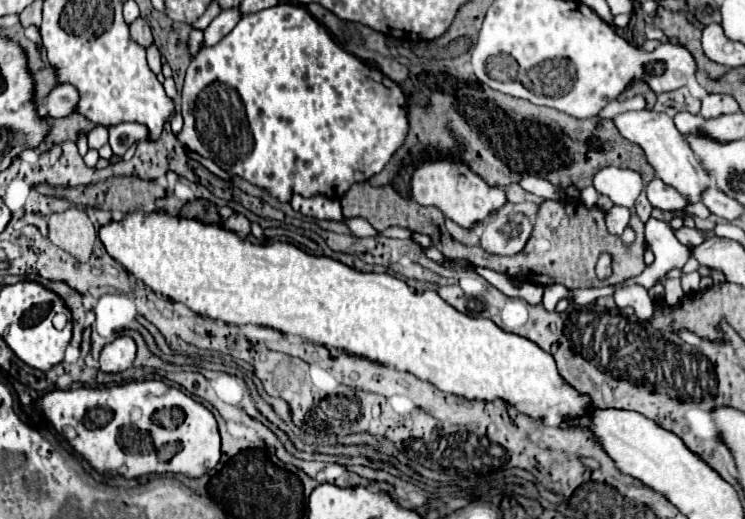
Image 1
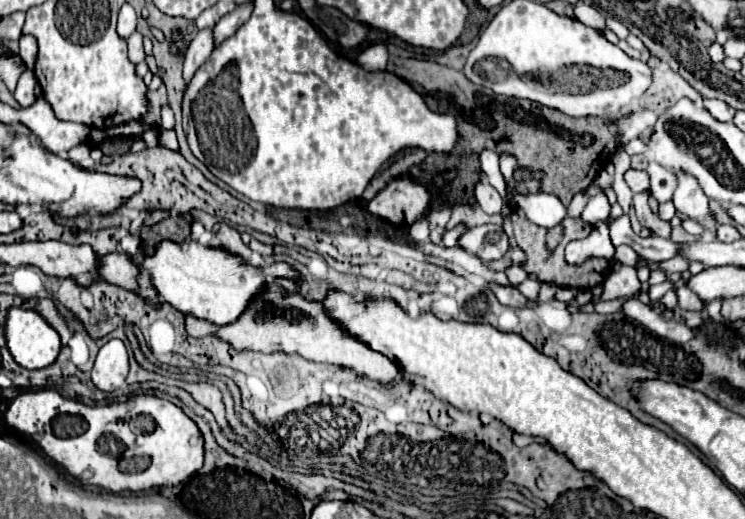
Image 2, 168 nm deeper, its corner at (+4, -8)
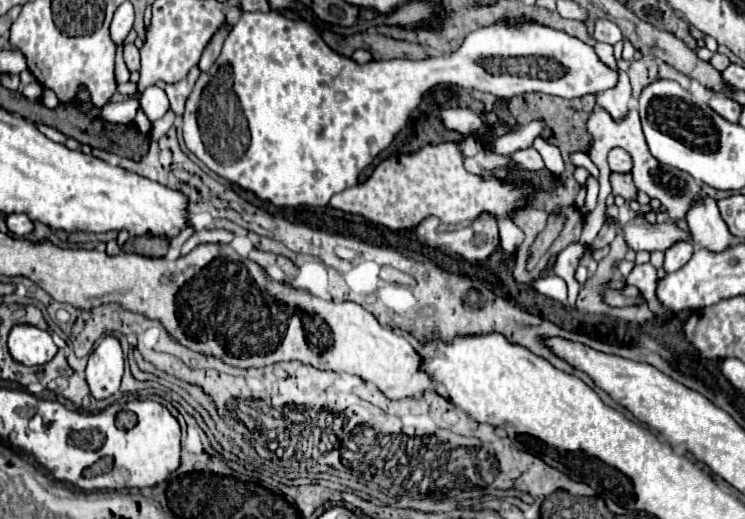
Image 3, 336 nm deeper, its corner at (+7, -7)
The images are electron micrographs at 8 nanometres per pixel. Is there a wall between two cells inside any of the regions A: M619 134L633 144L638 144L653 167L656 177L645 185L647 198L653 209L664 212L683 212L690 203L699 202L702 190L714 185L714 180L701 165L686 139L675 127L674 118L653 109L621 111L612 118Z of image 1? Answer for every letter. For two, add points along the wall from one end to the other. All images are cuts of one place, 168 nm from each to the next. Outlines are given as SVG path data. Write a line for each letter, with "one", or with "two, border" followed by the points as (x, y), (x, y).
A: two, border (656, 177), (676, 189), (690, 202)

